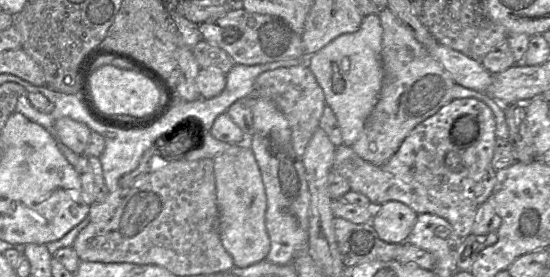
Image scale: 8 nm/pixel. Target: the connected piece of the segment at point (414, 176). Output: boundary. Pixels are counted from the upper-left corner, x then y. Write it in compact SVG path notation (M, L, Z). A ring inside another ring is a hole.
M476 98L453 99L418 124L385 164L373 165L359 157L351 146L341 145L336 148L332 171L342 175L352 191L365 195L373 207L388 201L402 202L417 214L429 213L446 219L456 234L464 239L472 232L479 208L491 196L495 186L496 170L493 168L492 159L496 138L494 116L487 105ZM451 151L457 152L462 159L461 172L451 171L444 163L446 154Z

